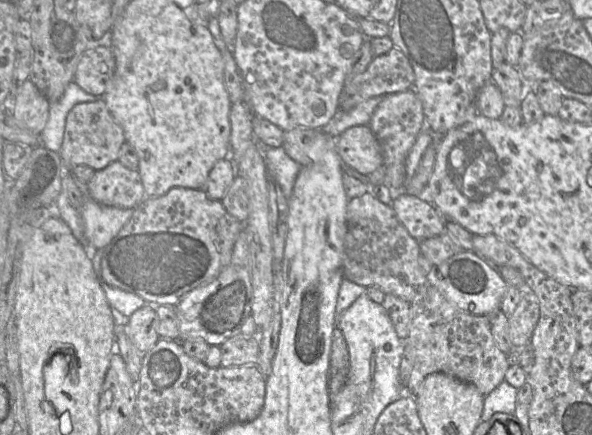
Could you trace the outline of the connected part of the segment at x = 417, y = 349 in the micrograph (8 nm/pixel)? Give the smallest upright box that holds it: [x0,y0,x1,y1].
[404,283,509,399]

